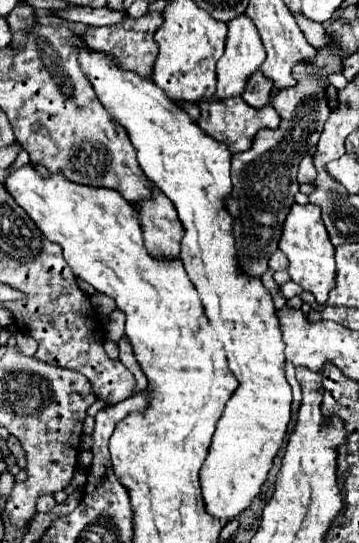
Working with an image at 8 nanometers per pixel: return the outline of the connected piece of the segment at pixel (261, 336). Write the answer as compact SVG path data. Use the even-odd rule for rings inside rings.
M89 48L79 50L79 64L101 104L129 132L145 176L173 202L185 228L179 258L199 292L205 316L223 342L229 370L239 380L217 422L209 454L199 472L205 510L227 524L261 492L291 416L291 386L285 380L283 356L285 342L271 292L261 284L261 278L249 278L249 274L237 270L233 218L225 210L225 200L231 194L231 152L221 142L205 136L187 112L177 108L155 82L121 70L109 56Z

